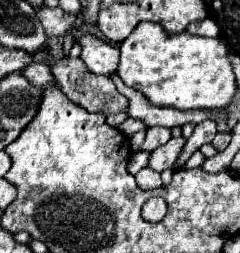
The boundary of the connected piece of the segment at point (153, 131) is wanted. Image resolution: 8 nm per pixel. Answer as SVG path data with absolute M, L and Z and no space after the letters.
M152 126L152 128L148 128L146 140L144 140L144 144L140 146L140 150L152 152L154 148L166 144L168 140L170 140L170 128L164 128L164 126Z

